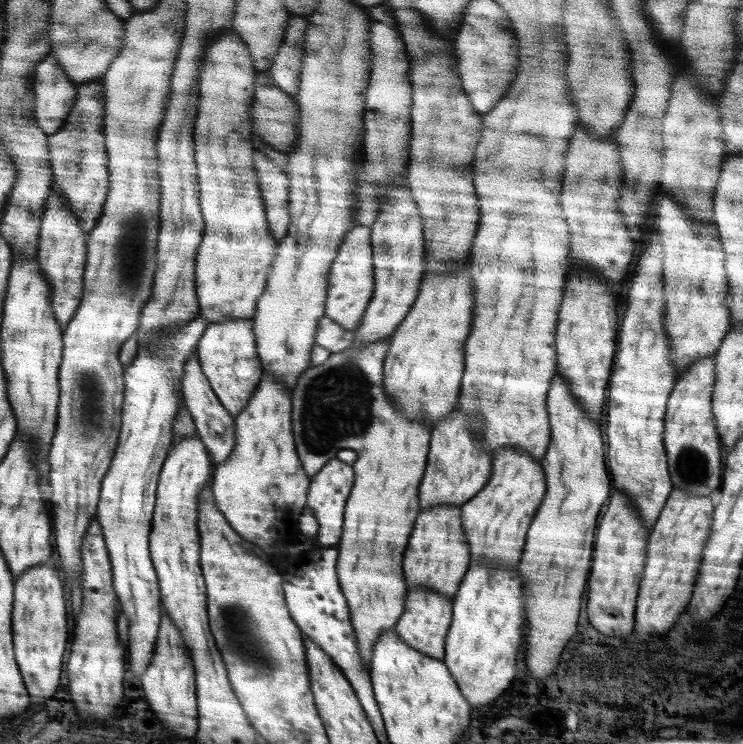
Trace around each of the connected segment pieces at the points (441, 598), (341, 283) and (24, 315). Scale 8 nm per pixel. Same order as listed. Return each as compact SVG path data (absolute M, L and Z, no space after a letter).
M408 587L405 614L395 624L398 637L406 644L412 645L418 651L436 657L438 660L445 658L445 641L449 634L450 624L453 620L453 599L446 597L442 591L430 587Z
M358 226L350 229L345 243L334 260L329 278L329 298L326 299L325 316L332 318L346 330L356 330L369 308L373 292L376 290L376 269L373 266L373 242L370 226Z
M18 257L15 260L9 284L9 296L6 299L5 320L2 324L2 351L4 368L10 381L11 402L18 418L18 435L30 437L38 445L36 467L42 476L51 476L50 460L54 439L59 423L61 406L61 366L65 356L65 330L54 311L54 287L46 279L39 257Z

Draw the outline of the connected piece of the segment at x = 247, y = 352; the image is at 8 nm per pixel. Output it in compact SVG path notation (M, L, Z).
M253 318L212 323L198 347L206 376L209 376L214 391L235 419L240 411L245 410L263 375L262 363L256 353L253 324Z

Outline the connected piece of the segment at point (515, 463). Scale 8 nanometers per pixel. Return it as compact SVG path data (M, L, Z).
M500 447L494 453L494 478L490 476L490 484L468 503L461 507L462 522L465 527L466 540L472 551L472 561L486 561L496 564L510 564L517 567L521 562L520 554L526 540L526 530L534 520L536 510L541 508L540 500L545 500L546 480L542 466L534 460L522 447Z

